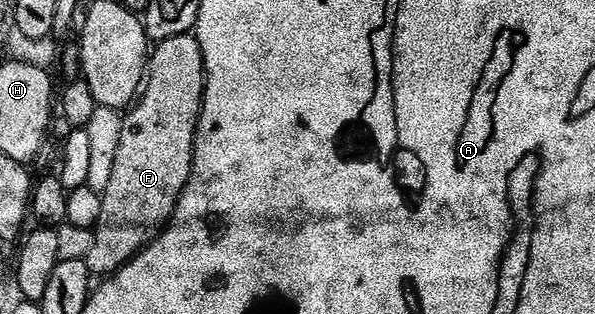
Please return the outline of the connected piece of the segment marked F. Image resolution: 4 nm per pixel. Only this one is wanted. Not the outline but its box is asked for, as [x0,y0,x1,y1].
[85,33,205,276]

